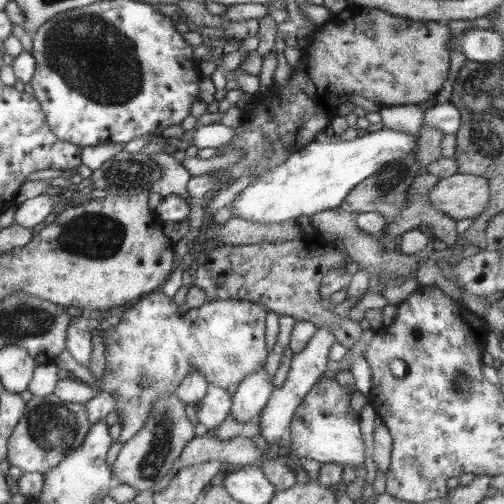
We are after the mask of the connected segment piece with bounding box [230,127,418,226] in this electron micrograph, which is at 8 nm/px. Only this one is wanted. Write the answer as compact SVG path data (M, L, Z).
M383 127L378 131L360 132L351 141L336 138L325 142L313 140L243 188L230 207L237 218L265 226L333 210L341 206L342 199L356 184L371 176L385 163L391 164L411 153L411 146L417 138L417 134L405 134Z

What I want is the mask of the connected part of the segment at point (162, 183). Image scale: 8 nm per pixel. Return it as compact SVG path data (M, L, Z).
M162 151L152 153L149 157L160 168L159 178L151 183L149 192L156 192L162 197L174 194L184 198L189 204L185 185L192 176L187 169L170 154Z

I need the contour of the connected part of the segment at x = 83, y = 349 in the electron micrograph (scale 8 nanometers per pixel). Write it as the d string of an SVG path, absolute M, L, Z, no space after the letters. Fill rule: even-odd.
M86 315L71 318L71 320L69 320L69 326L67 326L64 349L67 350L71 357L75 359L75 362L81 364L81 366L87 366L89 364L92 352L90 340L91 334L87 329Z

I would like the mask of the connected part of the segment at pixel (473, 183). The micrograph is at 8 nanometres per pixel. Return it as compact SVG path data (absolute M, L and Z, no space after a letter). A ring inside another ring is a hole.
M455 173L439 177L427 197L431 208L453 220L475 218L488 203L488 182L480 176Z

